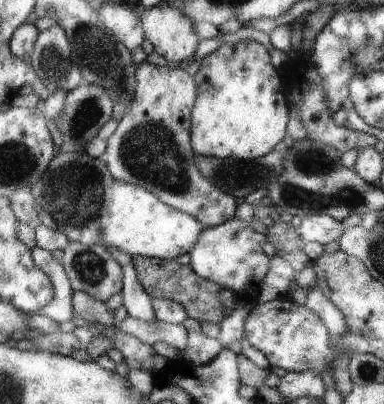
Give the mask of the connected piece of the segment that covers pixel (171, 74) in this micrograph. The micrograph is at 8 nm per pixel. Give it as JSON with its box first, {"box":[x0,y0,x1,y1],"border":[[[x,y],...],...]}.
{"box":[104,61,236,228],"border":[[[146,61],[135,64],[136,86],[132,105],[107,140],[104,161],[116,180],[155,193],[172,208],[190,213],[205,228],[234,218],[236,200],[206,180],[193,163],[191,112],[198,98],[195,77],[184,69],[159,67]]]}

